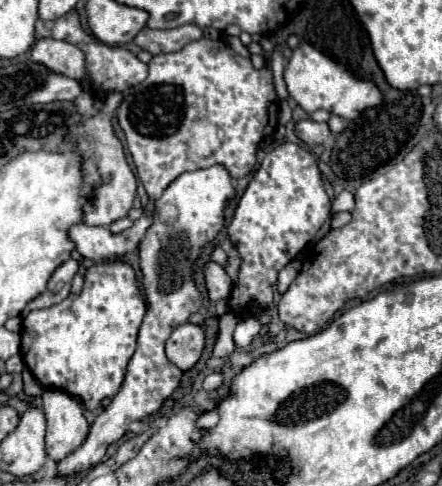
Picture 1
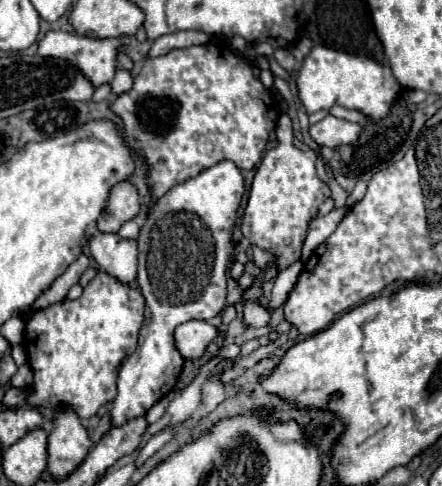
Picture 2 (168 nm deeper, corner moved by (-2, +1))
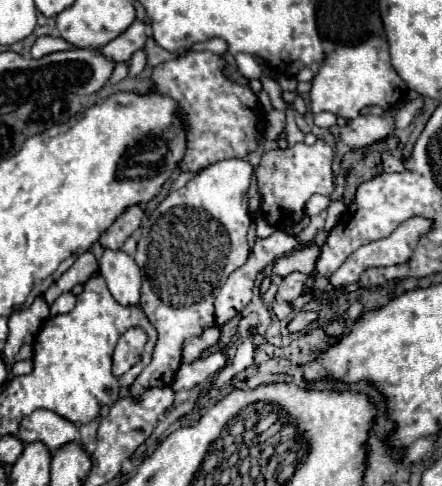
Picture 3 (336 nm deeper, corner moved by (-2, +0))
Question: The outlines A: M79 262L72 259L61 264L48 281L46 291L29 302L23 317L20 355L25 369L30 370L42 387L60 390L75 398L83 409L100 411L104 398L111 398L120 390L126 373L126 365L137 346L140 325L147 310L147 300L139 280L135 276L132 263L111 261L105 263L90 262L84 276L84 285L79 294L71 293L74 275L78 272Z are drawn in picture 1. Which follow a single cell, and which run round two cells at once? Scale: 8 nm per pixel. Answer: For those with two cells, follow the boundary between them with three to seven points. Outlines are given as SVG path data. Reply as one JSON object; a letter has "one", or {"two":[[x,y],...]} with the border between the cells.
{"A":{"two":[[70,292],[59,302],[47,307],[32,309],[23,317]]}}

